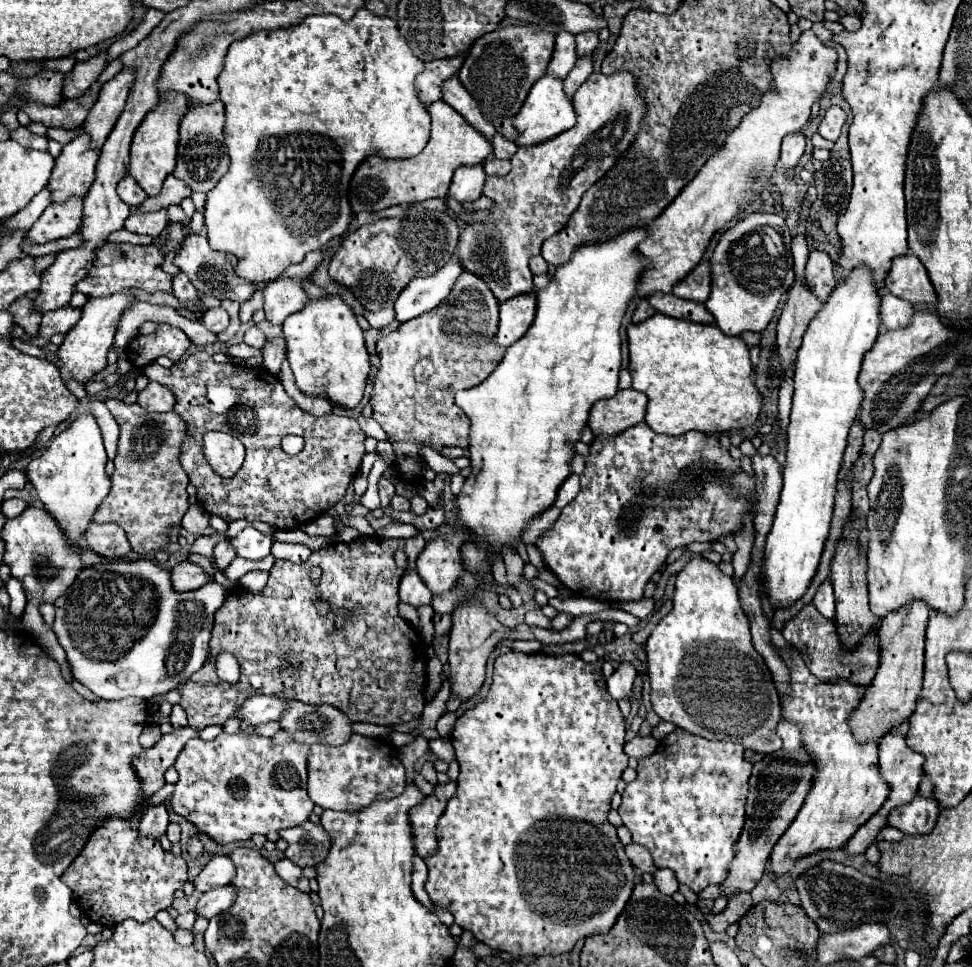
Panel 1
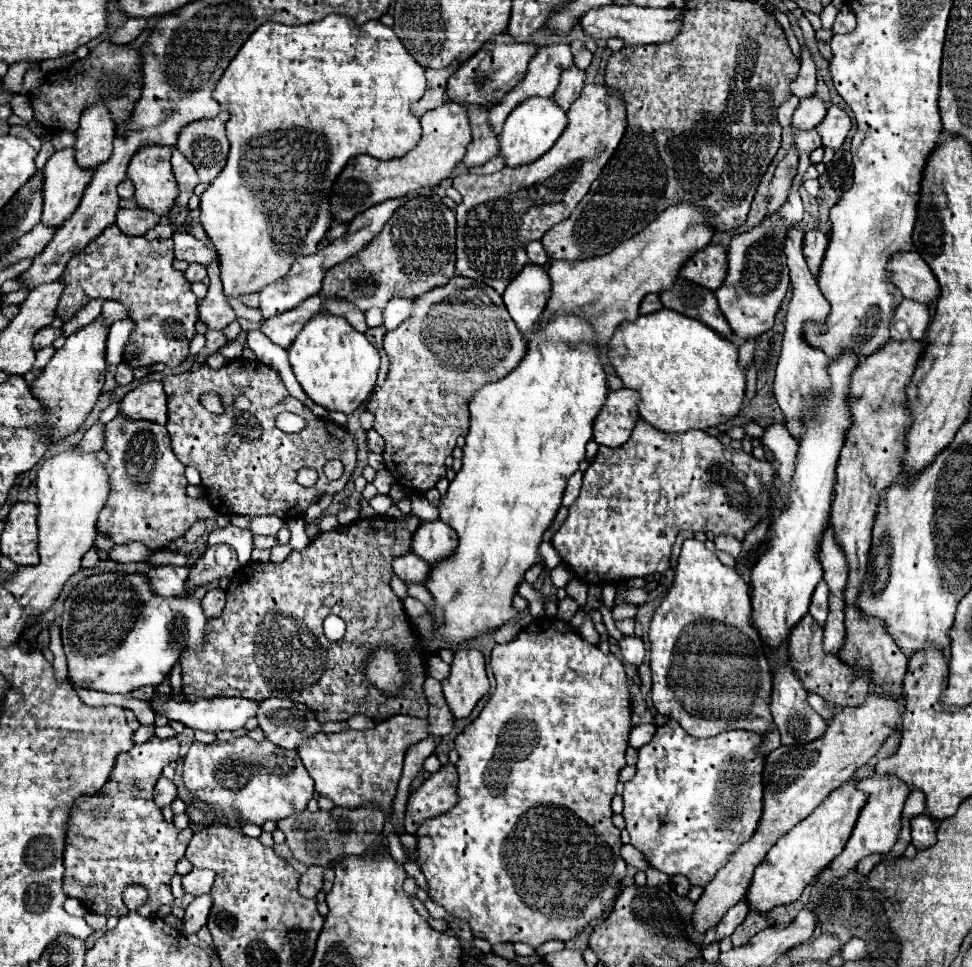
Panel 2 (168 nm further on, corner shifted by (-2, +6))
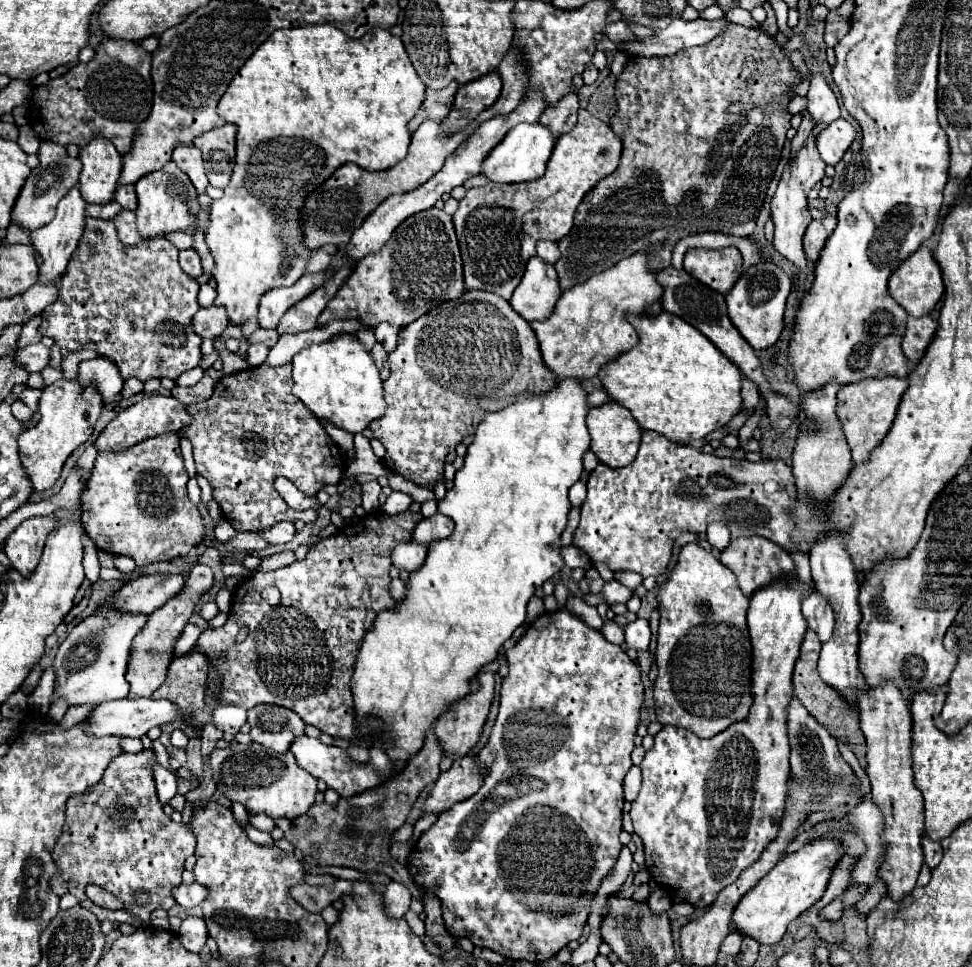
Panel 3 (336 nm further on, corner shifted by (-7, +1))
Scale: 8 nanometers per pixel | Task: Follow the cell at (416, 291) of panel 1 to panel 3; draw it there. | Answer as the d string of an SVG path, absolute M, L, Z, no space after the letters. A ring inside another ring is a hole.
M379 323L375 329L375 337L387 353L391 353L397 347L397 335L399 331L395 327L389 327L389 323Z

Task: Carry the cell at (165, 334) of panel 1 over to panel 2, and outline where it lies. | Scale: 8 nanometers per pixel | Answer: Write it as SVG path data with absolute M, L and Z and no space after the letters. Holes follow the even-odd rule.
M108 226L108 230L104 230L104 234L94 238L82 252L78 252L68 262L68 266L64 270L66 286L64 286L64 292L60 298L60 306L56 308L56 316L64 318L64 322L68 322L90 298L96 298L96 296L102 296L108 300L110 298L118 300L118 302L126 304L126 308L130 310L130 318L134 318L134 322L136 322L134 336L130 334L128 348L124 350L124 362L132 368L152 366L158 362L164 362L170 368L182 364L188 356L190 340L196 334L194 324L198 318L198 298L190 290L190 284L184 282L184 274L172 268L172 260L174 260L172 248L174 248L172 240L148 242L142 236L128 236L128 234L120 232L116 226Z

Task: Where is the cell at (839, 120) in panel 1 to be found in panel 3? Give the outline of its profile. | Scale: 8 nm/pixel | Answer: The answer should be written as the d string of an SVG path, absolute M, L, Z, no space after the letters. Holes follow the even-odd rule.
M837 119L827 125L817 137L817 151L827 165L837 165L855 139L855 129L849 121Z

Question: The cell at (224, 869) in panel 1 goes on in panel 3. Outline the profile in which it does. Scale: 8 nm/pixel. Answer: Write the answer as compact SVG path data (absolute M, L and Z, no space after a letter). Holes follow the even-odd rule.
M181 883L181 885L173 887L173 899L175 899L175 903L185 907L185 909L191 909L191 907L199 905L205 899L205 895L207 895L207 891L199 883L191 883L191 885Z

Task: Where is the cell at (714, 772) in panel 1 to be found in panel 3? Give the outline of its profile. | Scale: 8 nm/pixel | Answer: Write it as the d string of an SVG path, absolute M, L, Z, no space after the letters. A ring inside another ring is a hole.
M797 577L773 581L769 587L751 597L747 623L753 645L751 663L751 695L753 705L741 723L717 733L711 739L699 739L687 729L665 725L655 735L653 749L647 751L641 771L643 787L631 807L635 835L643 839L645 867L651 877L663 887L673 889L685 903L693 907L709 907L719 891L733 883L743 869L755 863L765 847L777 839L781 817L785 813L787 783L789 783L789 737L787 737L787 707L793 697L793 665L799 657L799 645L807 631L807 621L801 615L803 597L815 589L815 583L803 585Z

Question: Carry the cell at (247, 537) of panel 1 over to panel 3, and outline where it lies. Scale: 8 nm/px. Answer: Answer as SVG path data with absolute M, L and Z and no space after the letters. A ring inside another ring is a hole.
M221 519L221 521L215 525L215 539L217 539L217 543L229 541L233 535L237 535L237 533L233 531L233 527L231 527L225 519Z

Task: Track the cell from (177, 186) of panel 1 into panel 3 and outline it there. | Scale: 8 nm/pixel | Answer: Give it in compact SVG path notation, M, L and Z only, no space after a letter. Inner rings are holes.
M177 145L173 149L173 157L171 157L177 167L187 173L187 177L191 179L191 183L195 185L197 193L203 193L205 187L209 185L207 181L207 175L203 171L203 157L201 157L201 151L195 147L195 145Z

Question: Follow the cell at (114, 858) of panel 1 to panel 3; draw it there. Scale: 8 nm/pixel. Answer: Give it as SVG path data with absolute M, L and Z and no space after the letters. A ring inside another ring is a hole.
M143 749L139 753L121 753L117 759L109 763L99 783L89 787L89 791L71 797L67 803L67 819L63 825L63 833L53 849L53 863L57 867L57 875L49 879L49 887L59 897L65 893L75 895L79 903L85 909L89 909L93 915L97 915L101 921L109 919L115 923L133 923L133 917L139 917L141 921L147 923L157 907L171 909L175 905L175 899L171 897L171 889L177 883L181 883L185 859L195 851L195 835L189 831L189 827L183 823L173 823L171 817L163 813L163 805L157 799L153 773L151 773L151 767L155 763L157 763L155 753L149 749ZM87 885L101 885L103 889L119 897L125 903L125 909L109 911L95 905L85 895ZM137 891L149 893L151 899L145 905L137 903L135 901Z

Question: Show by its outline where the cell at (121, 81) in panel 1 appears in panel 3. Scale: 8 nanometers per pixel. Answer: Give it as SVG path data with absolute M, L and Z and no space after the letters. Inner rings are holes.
M97 137L95 141L91 141L89 145L85 145L81 149L79 159L83 161L83 169L79 175L79 191L81 197L85 199L85 203L97 203L97 205L107 205L117 189L117 181L123 169L123 161L121 155L117 153L117 149L113 147L113 143L109 143L109 139L101 139Z

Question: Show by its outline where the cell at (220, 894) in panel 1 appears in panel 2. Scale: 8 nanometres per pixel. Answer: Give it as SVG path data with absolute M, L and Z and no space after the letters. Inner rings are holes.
M210 894L196 896L194 902L186 908L184 934L196 934L196 930L198 930L202 924L206 924L208 914L210 914L210 908L212 908L212 896L210 896Z

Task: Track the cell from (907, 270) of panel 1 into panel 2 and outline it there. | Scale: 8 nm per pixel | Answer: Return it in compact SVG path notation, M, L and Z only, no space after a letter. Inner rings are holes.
M900 252L888 262L892 282L900 288L902 296L914 302L928 304L938 298L940 286L928 264L918 252Z

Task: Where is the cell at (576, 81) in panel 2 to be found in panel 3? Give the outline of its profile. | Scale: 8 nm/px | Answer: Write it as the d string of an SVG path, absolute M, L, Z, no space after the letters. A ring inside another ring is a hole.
M569 93L565 99L557 103L557 107L547 107L545 113L539 117L539 125L549 127L549 131L555 137L561 137L569 133L575 127L577 121L577 111L579 111L579 101L575 93Z

